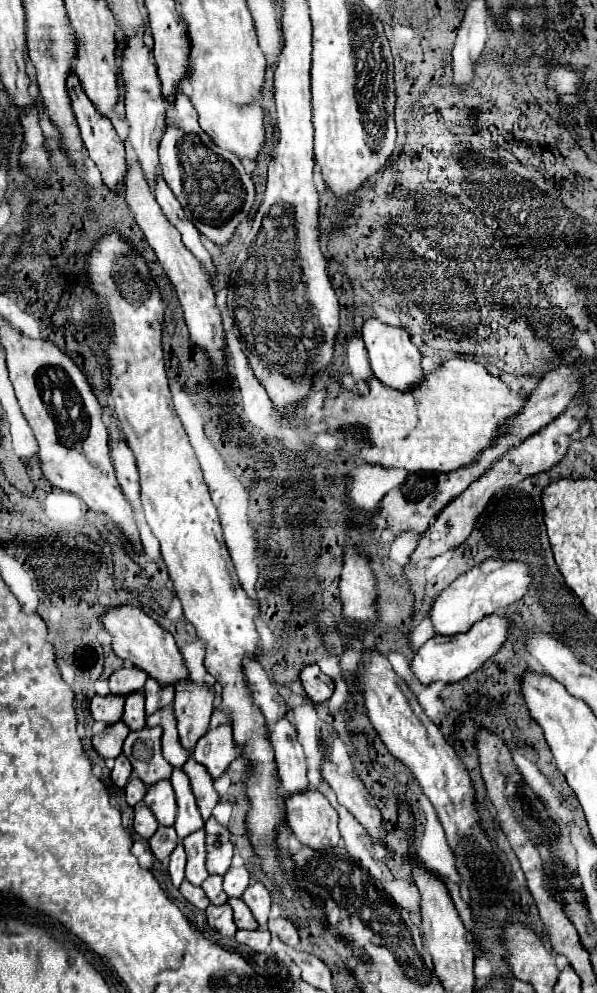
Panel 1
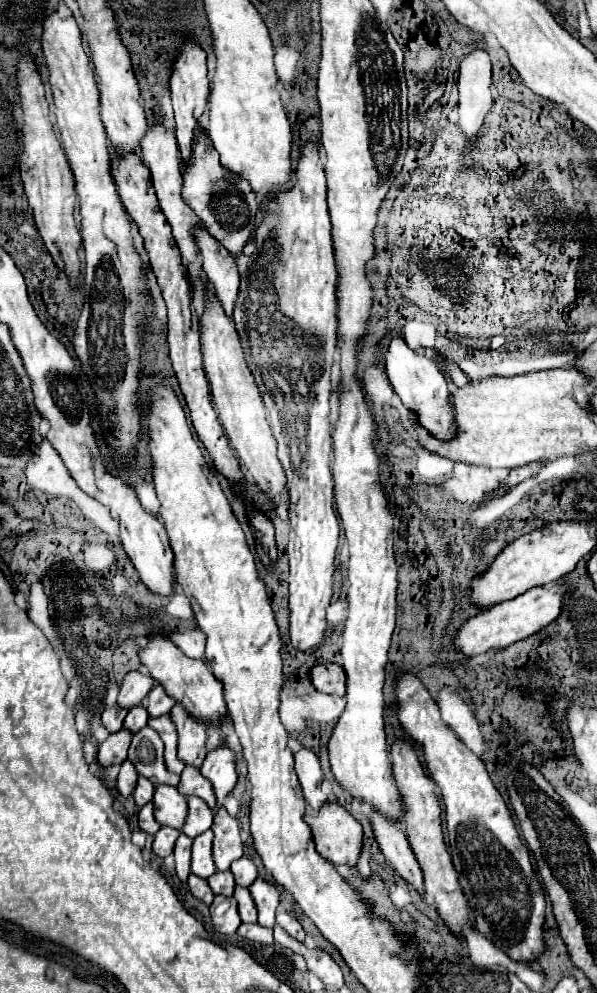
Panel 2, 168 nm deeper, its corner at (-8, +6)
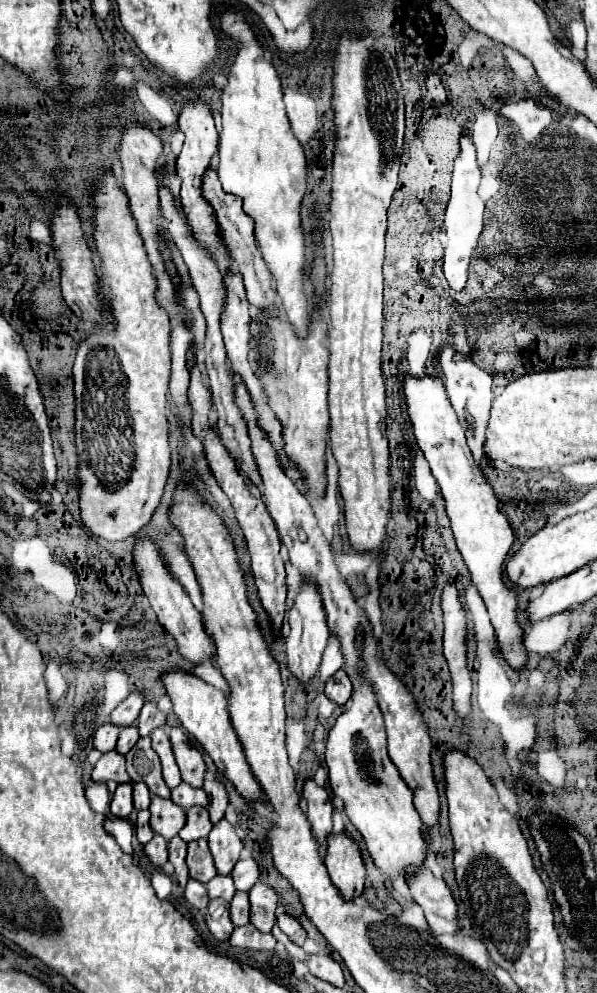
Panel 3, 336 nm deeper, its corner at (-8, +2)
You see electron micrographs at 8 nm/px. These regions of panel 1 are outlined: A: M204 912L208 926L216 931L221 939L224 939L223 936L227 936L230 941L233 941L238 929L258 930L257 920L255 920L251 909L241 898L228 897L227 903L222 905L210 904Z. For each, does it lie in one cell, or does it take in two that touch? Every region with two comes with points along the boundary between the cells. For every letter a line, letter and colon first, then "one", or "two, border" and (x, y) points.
A: two, border (227, 903), (232, 910), (234, 924), (238, 928)

